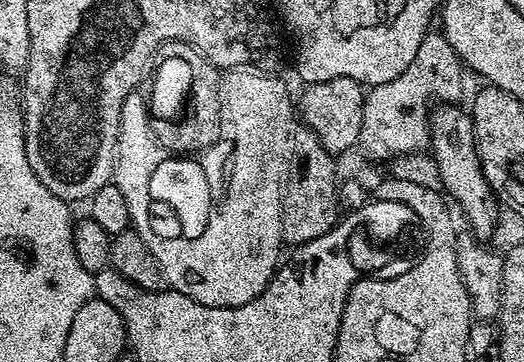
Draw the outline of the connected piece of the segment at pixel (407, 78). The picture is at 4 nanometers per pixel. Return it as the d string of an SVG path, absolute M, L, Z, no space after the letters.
M431 29L427 31L424 41L420 41L420 49L416 49L416 57L412 61L412 65L408 65L408 69L404 69L404 73L400 73L400 77L396 77L392 81L384 81L384 85L376 85L365 92L362 101L360 137L358 138L361 150L366 150L374 159L387 159L387 161L393 161L397 159L399 155L412 155L425 152L430 142L430 120L432 118L432 106L430 107L430 102L432 102L433 99L439 99L437 102L442 105L457 104L459 102L458 98L462 95L462 71L464 72L464 64L462 60L459 59L457 53L454 52L452 45L448 45L448 41L442 35L441 30Z

